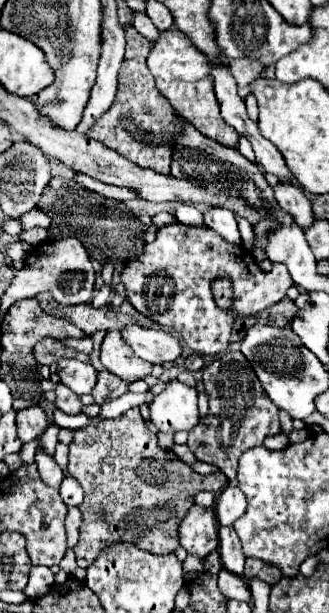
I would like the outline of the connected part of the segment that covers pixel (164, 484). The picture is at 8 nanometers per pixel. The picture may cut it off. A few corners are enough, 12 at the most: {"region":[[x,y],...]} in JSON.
{"region":[[140,408],[74,432],[76,562],[116,542],[154,554],[222,470],[196,474]]}

